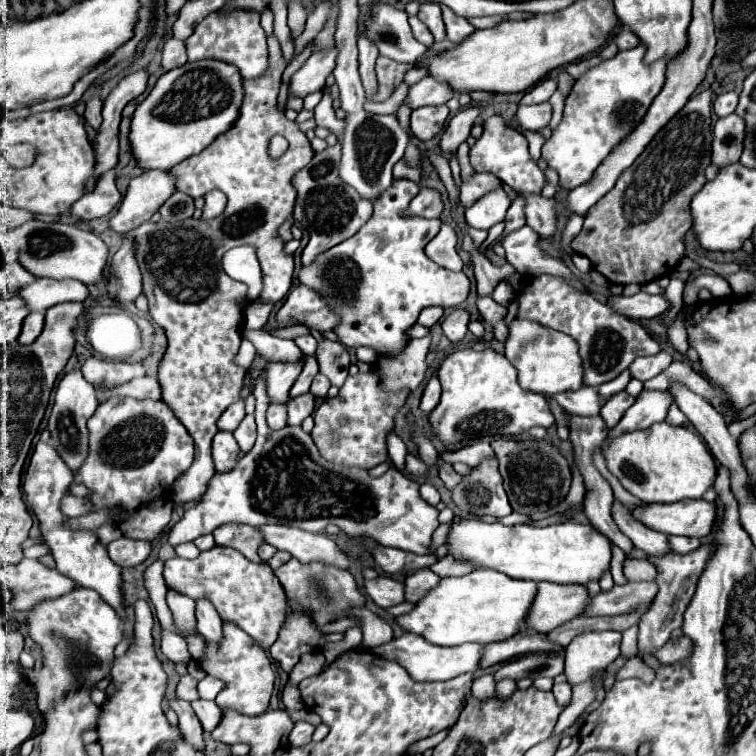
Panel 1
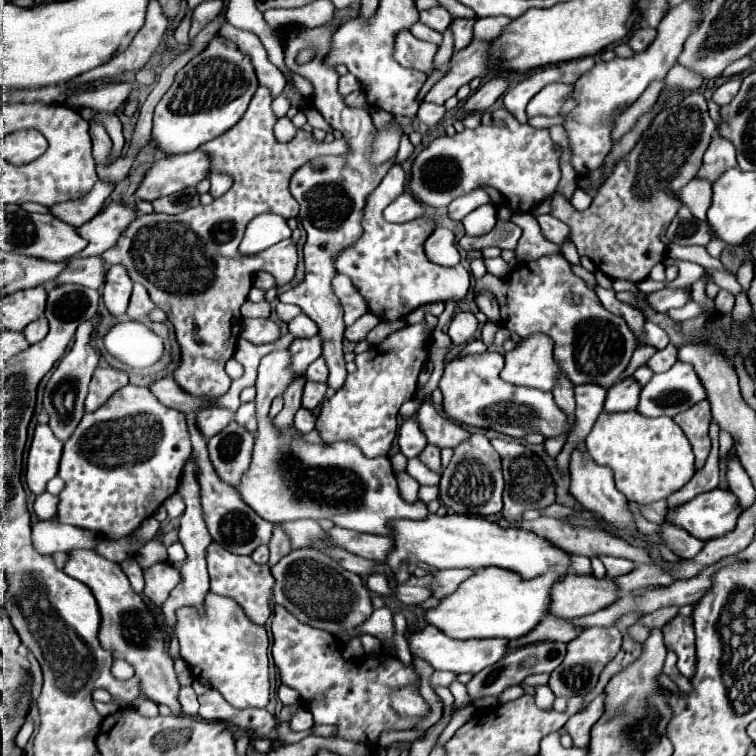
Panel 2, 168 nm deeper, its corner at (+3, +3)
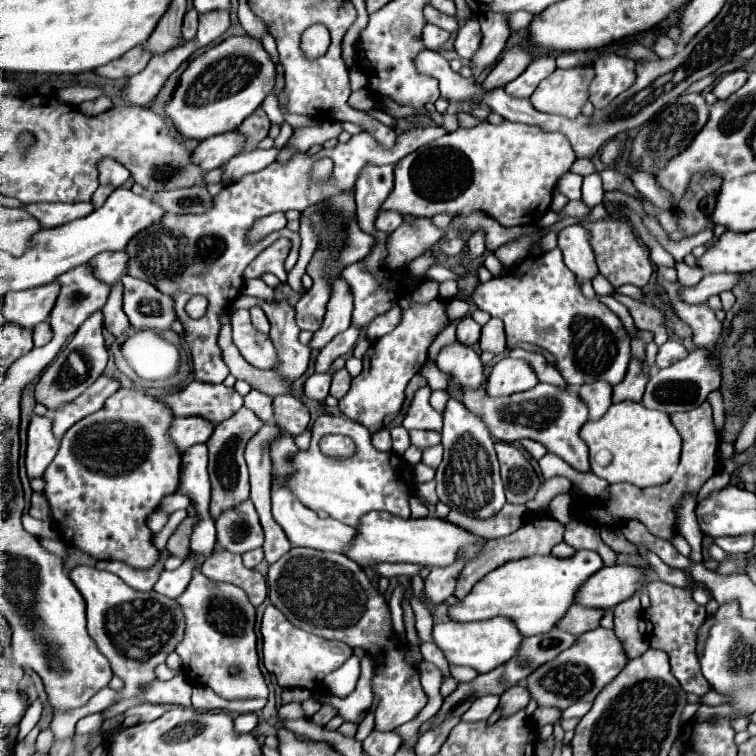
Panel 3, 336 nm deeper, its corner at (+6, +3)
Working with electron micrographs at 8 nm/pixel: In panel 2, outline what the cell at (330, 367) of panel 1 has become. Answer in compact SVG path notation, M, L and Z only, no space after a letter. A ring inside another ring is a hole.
M351 8L337 10L333 22L321 26L321 28L303 28L303 26L293 26L293 30L285 30L283 44L285 44L285 64L291 72L305 76L307 80L313 82L315 92L311 96L312 105L321 113L323 118L331 125L333 130L339 130L347 144L351 146L351 152L345 156L317 156L315 160L303 164L297 168L291 176L289 190L293 198L299 202L299 220L307 232L307 242L303 246L303 258L305 258L305 278L293 288L287 290L285 294L279 296L281 302L291 302L297 304L307 316L319 326L319 336L323 336L323 360L329 368L329 386L339 390L345 382L347 370L345 370L345 360L343 360L343 308L337 300L337 296L331 290L331 278L337 274L333 260L335 256L349 244L353 244L363 228L361 228L361 218L363 218L363 208L365 208L365 198L371 194L371 190L381 182L385 176L387 168L395 164L395 160L389 160L385 166L371 166L369 164L369 154L371 152L371 140L373 140L373 122L369 112L361 108L349 108L345 106L343 98L337 92L337 72L333 68L323 66L323 56L329 50L331 34L333 34L333 24L355 18L357 14L351 12ZM313 48L315 58L309 64L297 64L295 58L301 50Z

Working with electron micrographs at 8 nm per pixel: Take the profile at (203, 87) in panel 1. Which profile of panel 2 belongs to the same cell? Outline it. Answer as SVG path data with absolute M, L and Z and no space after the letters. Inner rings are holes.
M215 36L201 54L197 54L177 72L173 86L155 106L151 132L153 144L165 154L185 154L197 150L201 144L227 132L241 120L257 86L259 82L249 58L243 56L233 42Z

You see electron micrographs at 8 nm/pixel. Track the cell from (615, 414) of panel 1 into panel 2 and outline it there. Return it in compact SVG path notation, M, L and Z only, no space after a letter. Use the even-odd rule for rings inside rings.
M625 378L607 390L605 412L629 412L639 402L639 384L633 378Z

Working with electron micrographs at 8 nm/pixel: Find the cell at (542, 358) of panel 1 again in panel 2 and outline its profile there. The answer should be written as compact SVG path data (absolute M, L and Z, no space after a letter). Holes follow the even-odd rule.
M537 332L537 336L527 336L511 352L505 352L501 378L515 386L551 392L551 388L555 388L555 384L565 376L559 362L553 358L551 338Z

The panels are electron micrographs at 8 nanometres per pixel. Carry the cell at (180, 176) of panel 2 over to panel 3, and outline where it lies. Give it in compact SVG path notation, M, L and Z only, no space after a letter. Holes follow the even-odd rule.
M238 130L210 136L198 144L198 148L192 154L192 162L208 172L212 168L226 164L236 154L240 154L244 148L244 142L246 142L246 136L240 134Z

